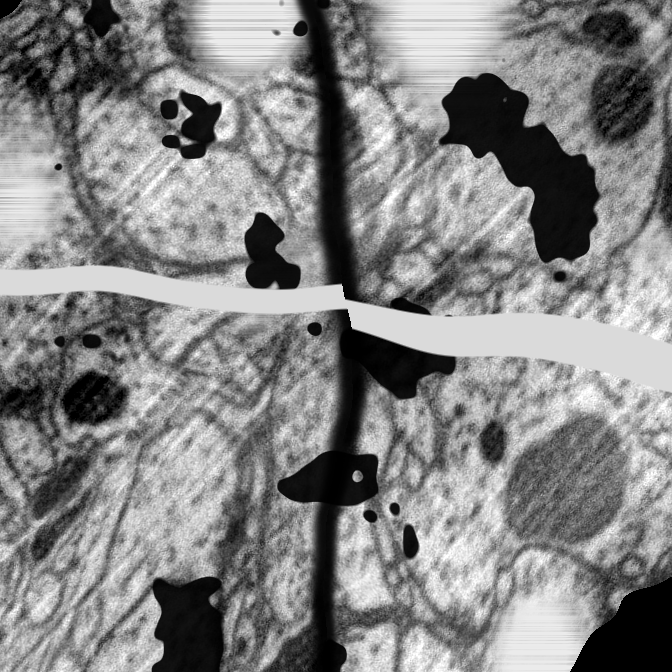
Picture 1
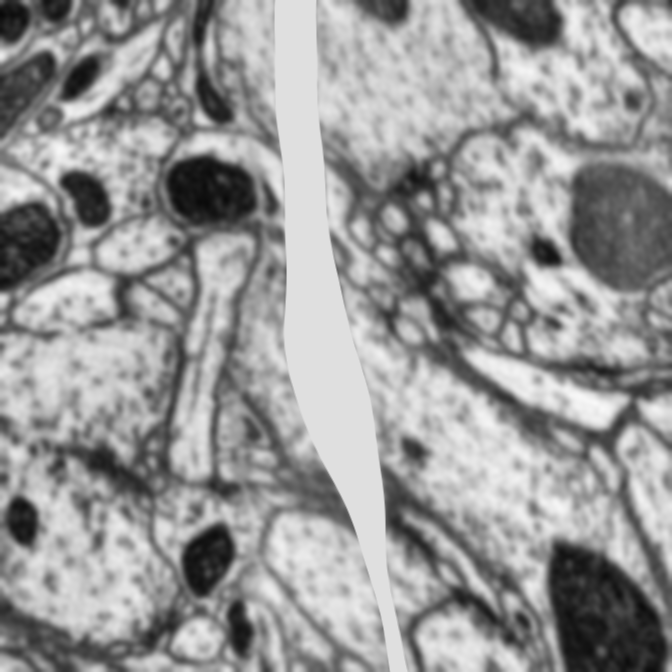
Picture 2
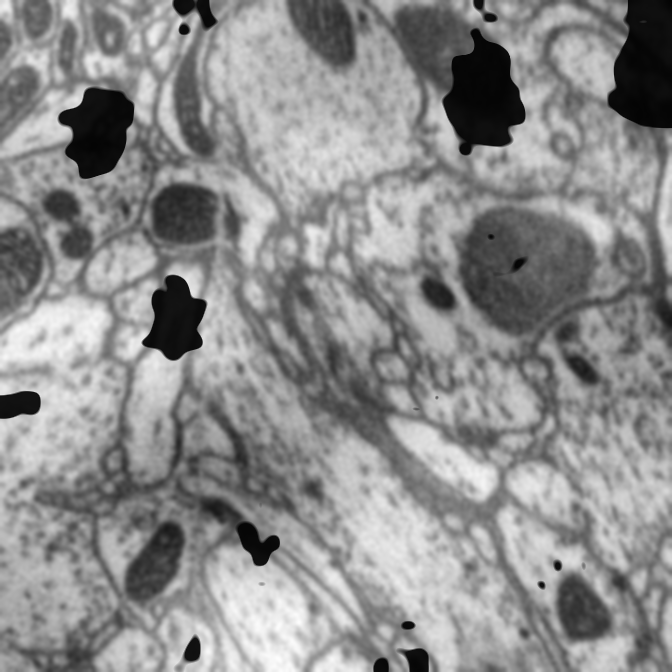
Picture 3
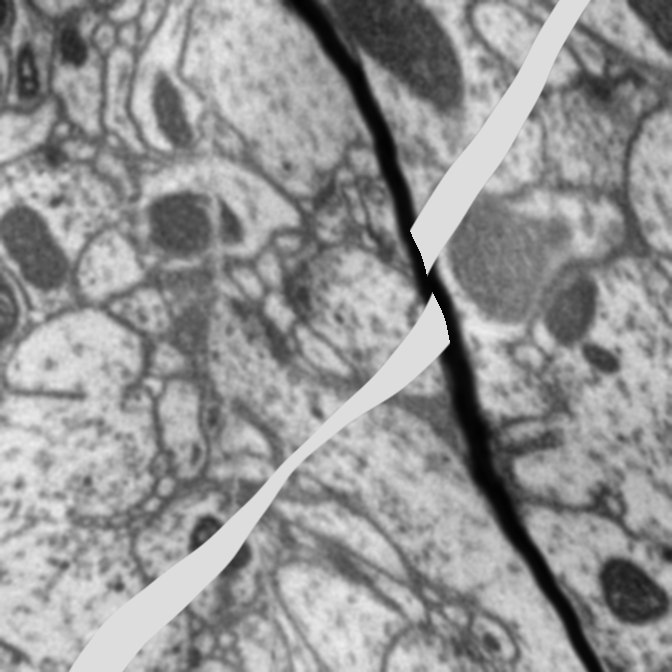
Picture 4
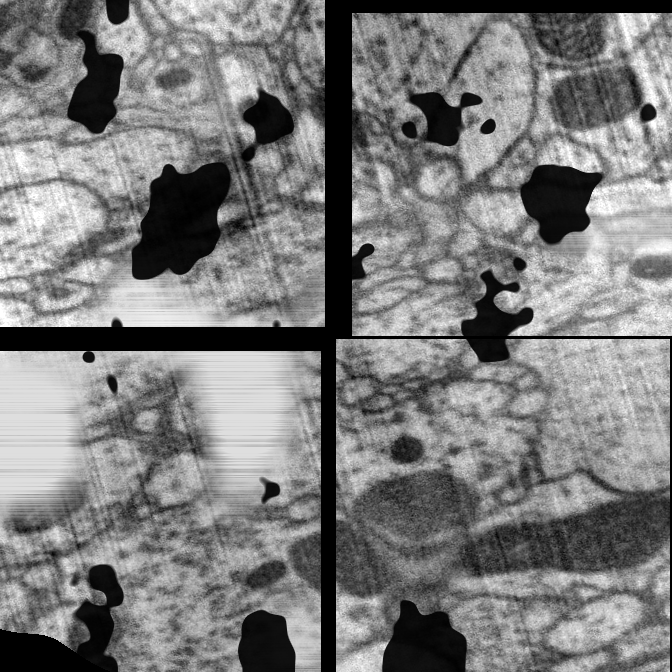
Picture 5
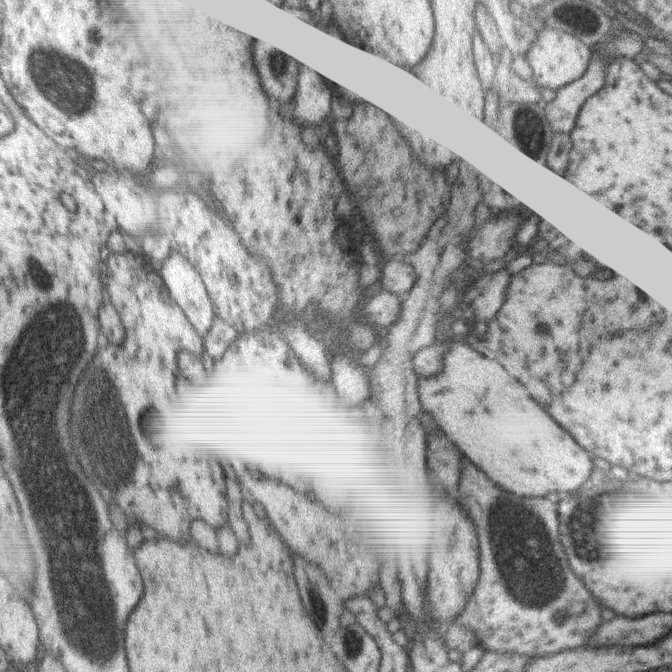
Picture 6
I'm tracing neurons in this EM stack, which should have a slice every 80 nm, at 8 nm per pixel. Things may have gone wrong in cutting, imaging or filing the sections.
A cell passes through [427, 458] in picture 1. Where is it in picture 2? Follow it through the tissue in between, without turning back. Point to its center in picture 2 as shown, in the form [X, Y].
[470, 284]

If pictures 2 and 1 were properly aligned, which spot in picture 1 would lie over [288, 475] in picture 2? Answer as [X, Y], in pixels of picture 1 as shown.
[248, 406]

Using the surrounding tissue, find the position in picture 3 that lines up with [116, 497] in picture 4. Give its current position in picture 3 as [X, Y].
[79, 483]

